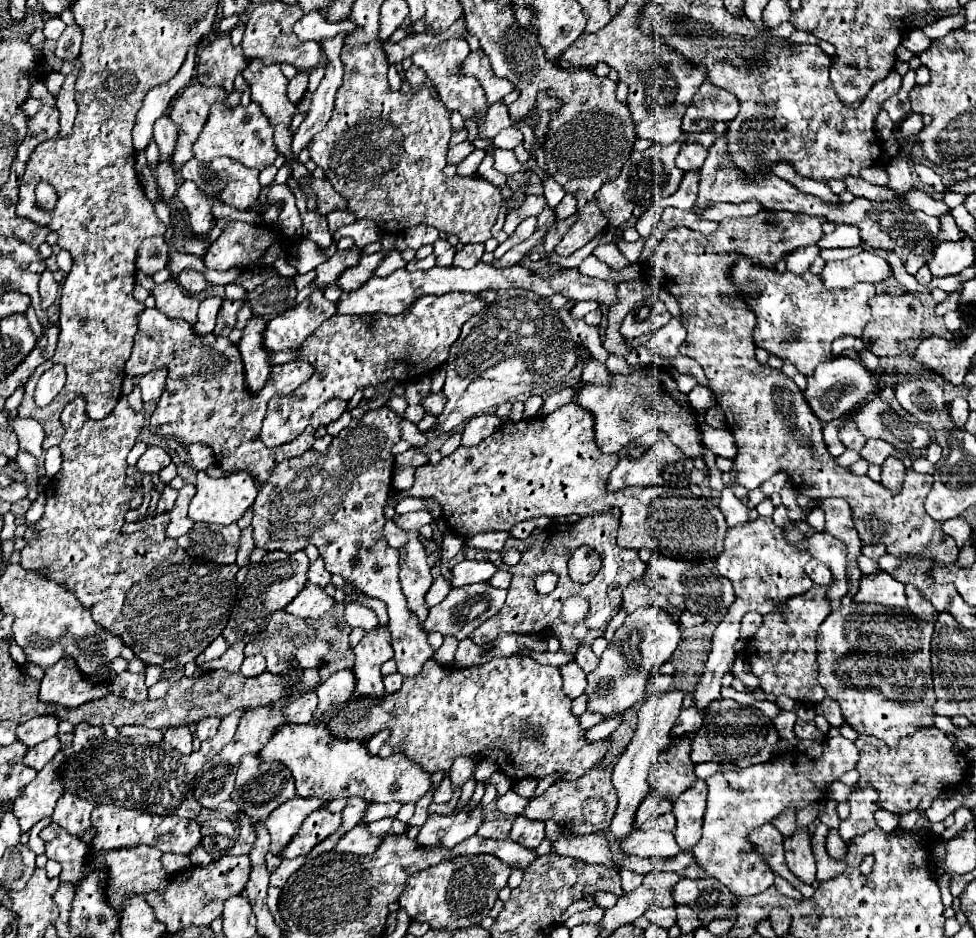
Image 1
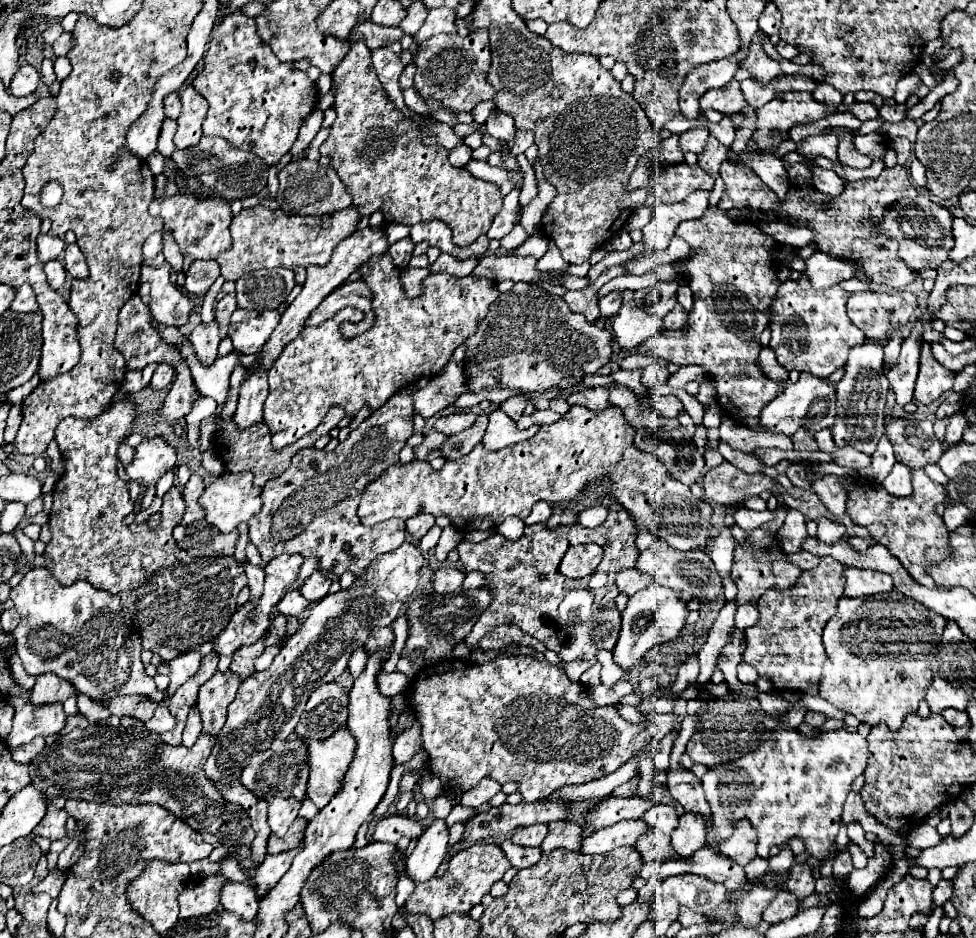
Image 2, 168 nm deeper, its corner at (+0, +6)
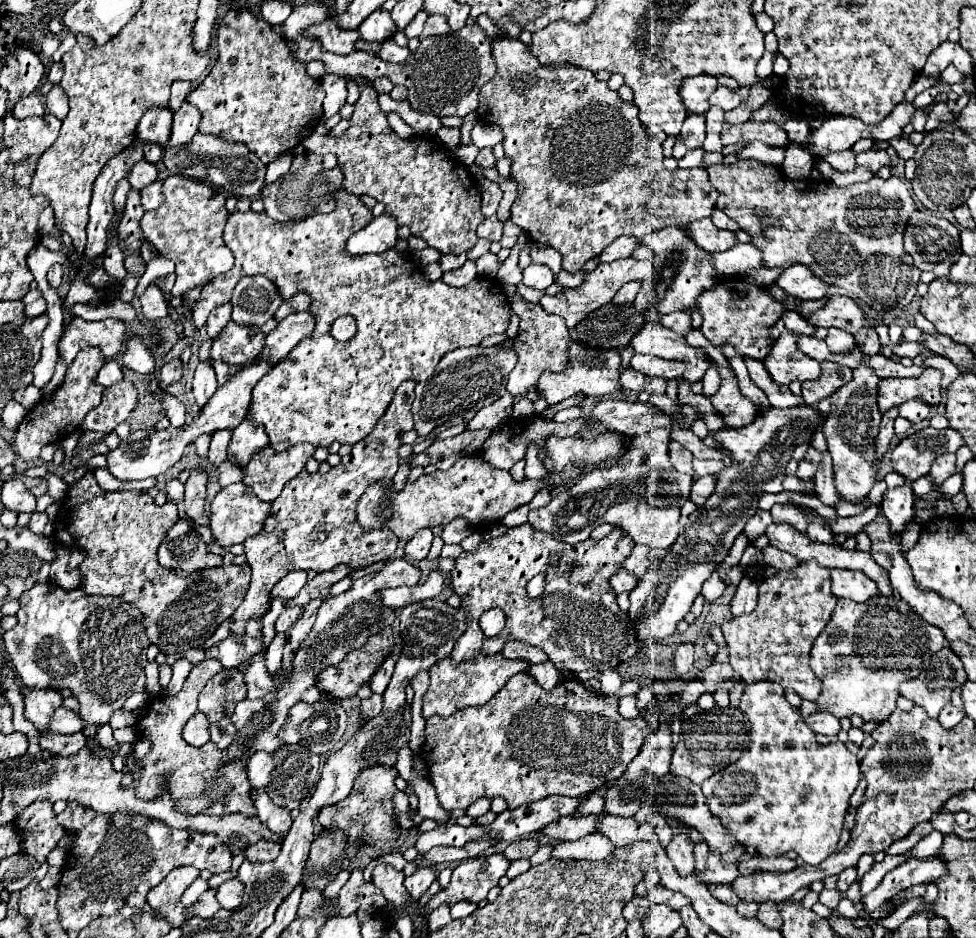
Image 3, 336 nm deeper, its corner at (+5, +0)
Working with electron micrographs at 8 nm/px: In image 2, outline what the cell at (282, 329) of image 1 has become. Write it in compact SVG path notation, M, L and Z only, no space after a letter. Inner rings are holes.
M237 308L229 322L229 338L233 342L235 352L241 354L257 354L263 344L269 340L273 328L281 320L277 310L241 310Z

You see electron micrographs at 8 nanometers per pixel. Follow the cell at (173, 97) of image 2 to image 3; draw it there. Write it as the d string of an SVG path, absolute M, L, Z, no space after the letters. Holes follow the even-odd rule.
M174 82L170 90L172 90L172 94L170 94L168 108L170 108L172 112L176 112L176 110L180 110L186 94L192 90L192 84L190 84L190 82Z

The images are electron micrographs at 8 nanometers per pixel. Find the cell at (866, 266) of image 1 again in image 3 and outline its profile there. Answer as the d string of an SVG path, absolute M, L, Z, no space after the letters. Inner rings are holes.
M802 264L786 268L776 282L788 296L798 296L800 300L818 300L826 296L830 288L830 284L826 284L812 270L808 270L808 266Z

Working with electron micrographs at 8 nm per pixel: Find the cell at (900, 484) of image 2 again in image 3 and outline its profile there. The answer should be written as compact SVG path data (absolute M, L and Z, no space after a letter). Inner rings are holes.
M910 484L890 488L884 492L882 512L890 520L890 530L894 534L898 534L914 518L914 512L916 512L914 500L916 500L916 496L914 496Z

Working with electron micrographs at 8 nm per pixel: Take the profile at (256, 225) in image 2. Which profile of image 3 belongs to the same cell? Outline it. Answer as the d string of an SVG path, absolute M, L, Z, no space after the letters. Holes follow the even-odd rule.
M340 190L340 192L338 192L338 196L336 196L336 210L334 210L334 212L322 214L322 216L310 216L310 218L300 220L300 222L280 224L280 222L272 220L266 212L256 214L256 212L252 212L252 210L250 210L250 212L244 212L244 214L242 214L242 212L234 212L234 214L228 216L226 230L224 230L224 242L226 242L226 246L232 250L236 262L234 262L232 270L228 270L226 274L216 276L216 278L202 290L202 296L200 296L200 300L198 300L198 306L196 306L194 312L192 312L192 318L194 318L196 328L202 328L202 326L206 324L208 314L210 314L216 306L228 304L228 302L230 302L230 296L232 296L232 290L234 290L236 282L238 282L242 276L246 276L246 274L264 274L264 276L268 276L268 278L274 280L274 284L280 288L280 294L282 294L284 298L292 298L292 296L294 296L296 292L300 292L300 290L308 292L310 298L312 298L310 312L316 314L316 328L314 328L314 334L310 334L308 338L300 340L300 344L294 346L294 348L288 352L288 356L286 356L284 360L280 360L280 362L274 366L274 370L268 372L268 374L254 386L254 390L252 390L252 404L250 404L248 414L252 416L252 420L254 420L256 424L262 424L262 426L266 428L266 434L268 434L268 438L270 438L270 446L272 446L276 452L284 452L288 446L294 446L294 444L298 444L298 442L310 442L310 444L314 444L314 446L330 446L330 444L336 442L336 440L338 440L340 444L350 444L350 446L356 444L360 438L366 438L366 436L370 434L372 426L378 422L378 418L380 418L380 416L384 414L384 410L388 408L394 390L396 390L404 380L422 382L422 380L426 380L426 378L432 376L434 368L438 366L438 362L442 360L444 354L448 354L448 352L452 352L452 350L456 350L456 348L464 348L464 346L478 346L486 336L504 334L504 332L508 330L508 322L510 322L510 304L508 304L504 292L500 294L500 288L494 286L494 284L490 282L492 278L476 276L468 286L452 288L452 286L444 284L442 280L436 280L436 282L426 280L424 274L420 272L420 268L416 266L416 262L412 262L410 256L404 256L404 258L402 258L394 248L392 248L392 250L386 250L384 254L366 254L366 256L348 256L348 254L344 254L344 244L346 244L346 240L352 236L352 232L358 232L358 230L364 228L370 220L372 220L372 212L360 202L358 196L348 194L346 190ZM344 314L354 316L356 324L358 324L358 332L356 332L350 340L338 342L338 340L334 340L332 334L330 334L330 324L332 324L338 316L344 316Z

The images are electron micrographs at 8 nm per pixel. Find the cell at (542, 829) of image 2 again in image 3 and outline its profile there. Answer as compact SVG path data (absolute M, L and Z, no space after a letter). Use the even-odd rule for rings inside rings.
M528 836L528 838L520 838L520 840L516 840L516 842L512 842L512 844L508 844L506 846L506 850L504 850L504 856L508 858L508 860L518 860L518 858L530 858L536 850L538 850L538 840L536 838L532 838L532 836Z

